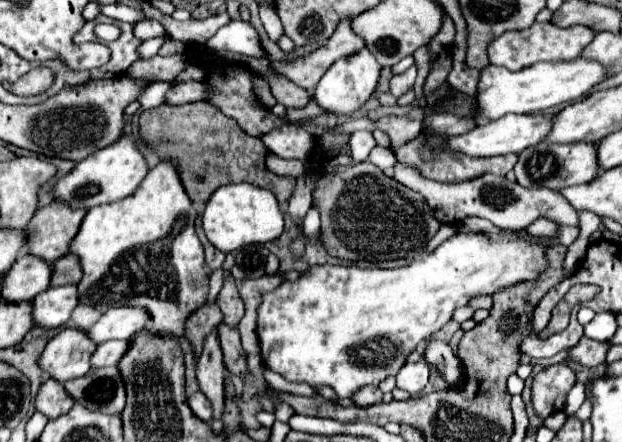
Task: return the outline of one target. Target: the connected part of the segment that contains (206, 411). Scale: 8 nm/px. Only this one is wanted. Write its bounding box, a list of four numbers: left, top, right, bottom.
[188,392,213,422]

